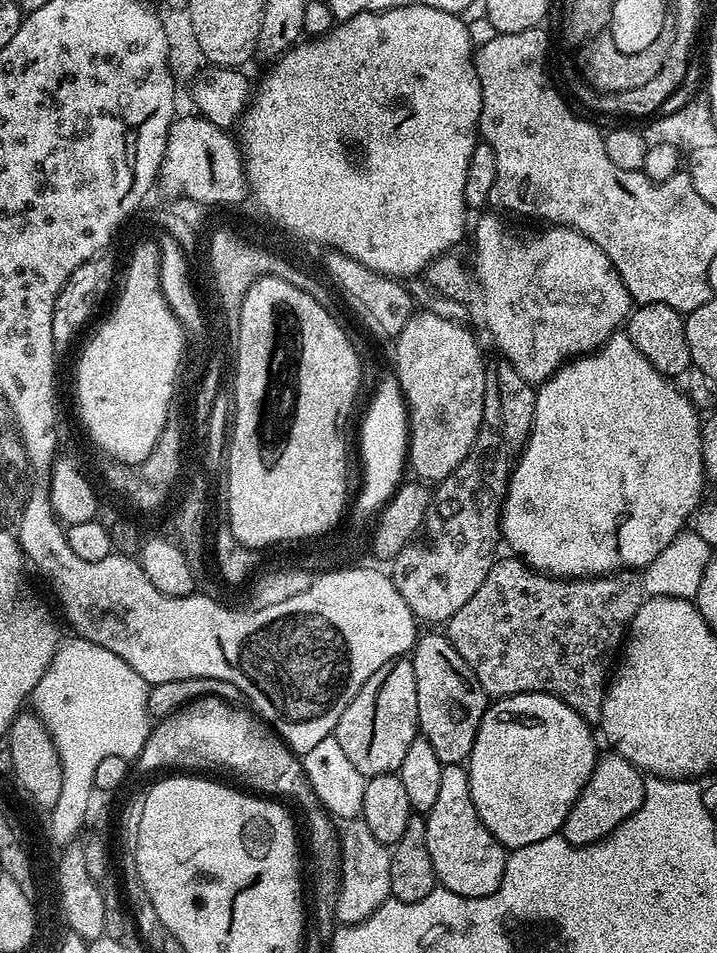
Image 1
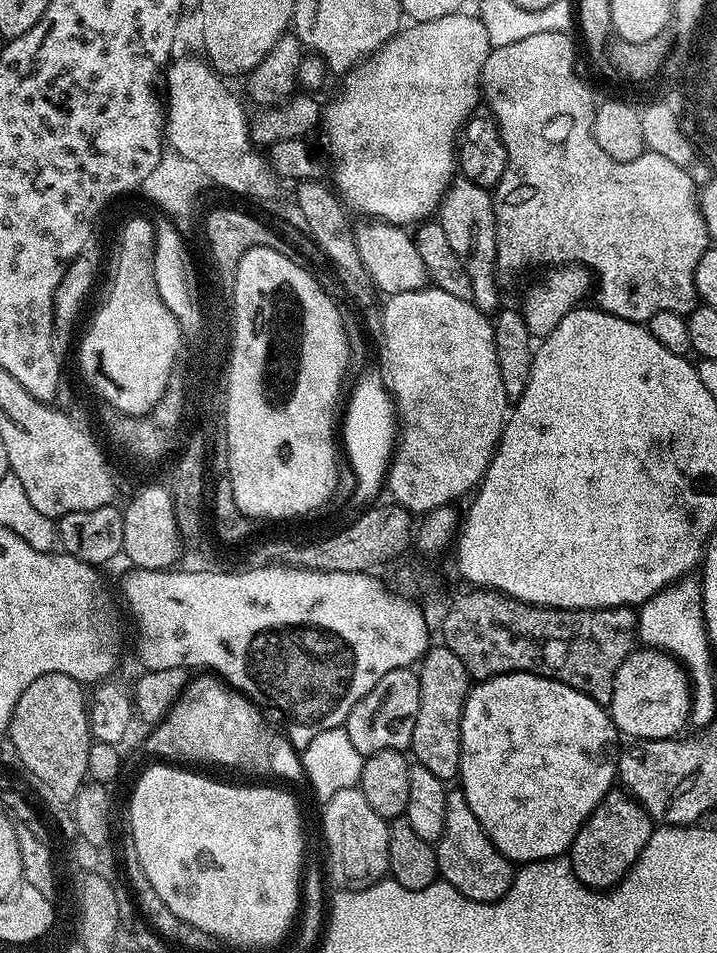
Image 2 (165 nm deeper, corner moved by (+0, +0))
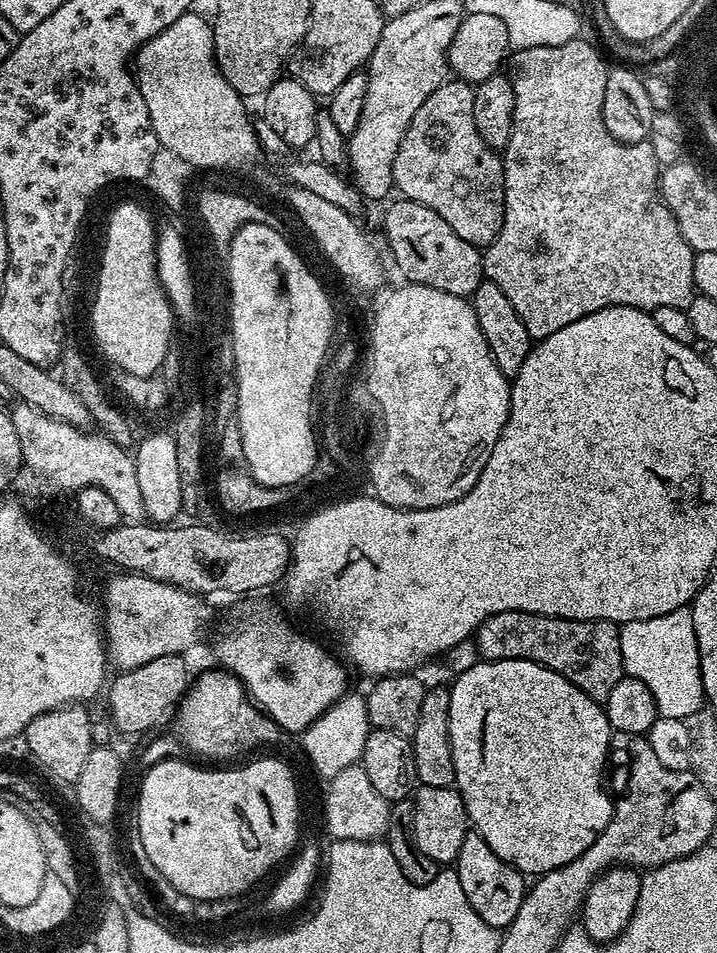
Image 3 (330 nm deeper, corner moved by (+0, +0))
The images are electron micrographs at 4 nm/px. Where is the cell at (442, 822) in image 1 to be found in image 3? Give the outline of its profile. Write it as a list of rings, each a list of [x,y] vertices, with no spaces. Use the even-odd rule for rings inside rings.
[[[474,830],[462,842],[462,850],[458,850],[458,858],[454,865],[458,882],[462,882],[462,894],[466,894],[466,902],[474,906],[474,914],[486,922],[486,926],[503,930],[514,922],[518,915],[518,906],[522,906],[526,895],[526,877],[512,865],[502,862],[490,846]]]

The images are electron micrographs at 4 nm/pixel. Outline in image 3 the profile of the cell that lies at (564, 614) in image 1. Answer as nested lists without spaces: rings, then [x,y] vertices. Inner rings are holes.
[[[499,612],[480,623],[474,633],[479,654],[485,660],[529,660],[562,674],[591,700],[606,702],[610,690],[624,677],[622,642],[619,627],[609,620],[567,620],[557,616],[539,616],[533,612]]]

